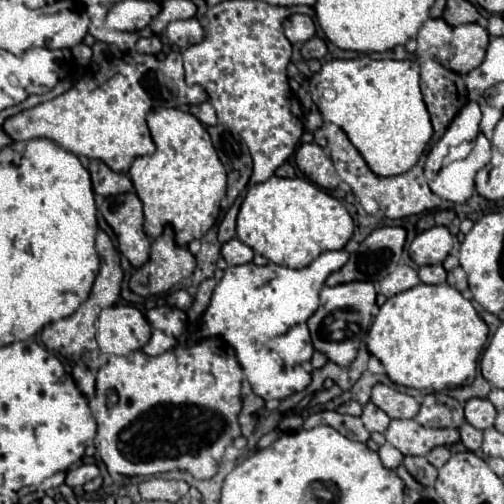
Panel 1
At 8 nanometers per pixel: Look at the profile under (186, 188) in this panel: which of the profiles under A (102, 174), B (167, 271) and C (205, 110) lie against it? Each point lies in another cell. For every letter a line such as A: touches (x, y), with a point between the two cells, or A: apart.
A: touches (131, 181)
B: touches (174, 234)
C: touches (196, 118)

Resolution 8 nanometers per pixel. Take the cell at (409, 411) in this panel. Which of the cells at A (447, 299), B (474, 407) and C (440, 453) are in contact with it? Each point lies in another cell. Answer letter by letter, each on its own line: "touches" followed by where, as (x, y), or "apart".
A: touches (399, 387)
B: apart
C: apart

